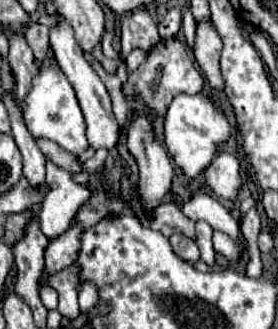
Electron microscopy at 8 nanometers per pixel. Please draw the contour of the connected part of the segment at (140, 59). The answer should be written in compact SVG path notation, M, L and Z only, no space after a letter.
M130 52L130 54L126 56L126 66L134 72L134 70L140 68L140 64L146 62L146 58L148 58L148 52Z

